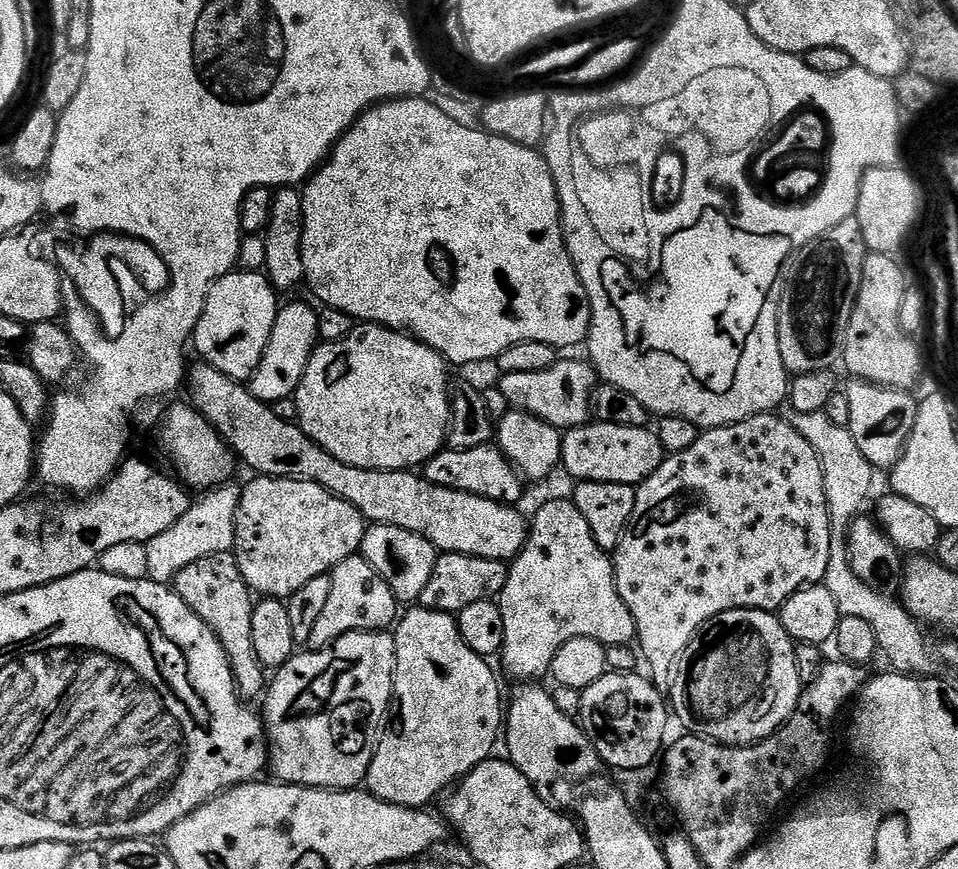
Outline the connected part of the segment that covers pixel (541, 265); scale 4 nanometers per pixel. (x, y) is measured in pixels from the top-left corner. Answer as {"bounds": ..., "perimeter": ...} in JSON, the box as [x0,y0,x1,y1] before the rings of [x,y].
{"bounds":[301,98,592,365],"perimeter":[[[401,98],[399,100],[385,100],[382,104],[373,104],[367,112],[364,112],[352,124],[351,128],[340,137],[336,147],[332,149],[327,160],[320,165],[318,171],[303,185],[301,208],[304,211],[303,228],[301,230],[301,260],[304,263],[306,284],[312,287],[312,292],[321,301],[321,305],[342,310],[347,316],[356,322],[380,324],[383,328],[395,328],[420,343],[430,346],[449,365],[455,364],[480,364],[483,360],[494,362],[510,346],[518,346],[522,342],[542,342],[546,346],[557,350],[572,348],[575,344],[583,345],[588,339],[588,327],[592,325],[592,311],[586,290],[576,273],[574,262],[568,253],[568,247],[564,244],[564,229],[560,227],[560,199],[556,194],[556,183],[550,174],[548,164],[543,155],[536,148],[528,148],[525,144],[519,144],[513,140],[507,140],[501,136],[495,136],[492,132],[481,130],[479,127],[471,128],[468,124],[459,124],[452,116],[447,116],[436,104],[431,104],[428,98]]]}

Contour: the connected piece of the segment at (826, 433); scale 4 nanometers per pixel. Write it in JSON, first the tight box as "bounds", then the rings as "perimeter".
{"bounds":[790,411,937,678],"perimeter":[[[827,411],[814,414],[792,412],[790,422],[810,446],[814,446],[814,454],[818,454],[822,466],[822,482],[826,490],[826,506],[832,523],[832,541],[830,542],[830,566],[826,566],[826,574],[822,587],[830,590],[834,602],[838,605],[841,616],[862,618],[862,622],[874,630],[876,647],[881,657],[888,659],[888,668],[906,676],[932,678],[937,675],[936,660],[924,641],[922,625],[915,620],[899,599],[891,600],[879,592],[879,587],[862,582],[848,561],[848,532],[857,516],[861,515],[864,503],[872,492],[872,475],[874,469],[866,462],[862,450],[858,450],[858,442],[854,442],[854,434],[848,427],[838,426],[838,422],[830,422]]]}

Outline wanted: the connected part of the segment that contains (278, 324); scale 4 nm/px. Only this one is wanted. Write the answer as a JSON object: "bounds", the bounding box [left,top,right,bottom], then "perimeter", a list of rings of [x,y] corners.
{"bounds":[247,304,318,406],"perimeter":[[[288,304],[276,313],[274,330],[270,342],[262,354],[262,362],[256,367],[256,373],[247,381],[248,391],[263,404],[271,406],[279,400],[295,397],[296,387],[302,382],[302,374],[310,362],[312,353],[318,344],[318,312],[308,304]]]}

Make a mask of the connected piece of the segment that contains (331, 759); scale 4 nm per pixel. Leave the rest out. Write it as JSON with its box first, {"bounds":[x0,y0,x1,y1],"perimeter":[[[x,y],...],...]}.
{"bounds":[262,631,396,790],"perimeter":[[[391,631],[348,632],[329,644],[327,648],[304,650],[293,654],[280,668],[275,669],[273,678],[267,685],[262,697],[262,719],[268,741],[268,764],[277,781],[285,784],[300,784],[304,788],[326,788],[329,790],[356,790],[367,781],[370,762],[376,753],[376,742],[382,732],[382,725],[390,711],[392,703],[392,671],[396,668],[396,637]]]}

